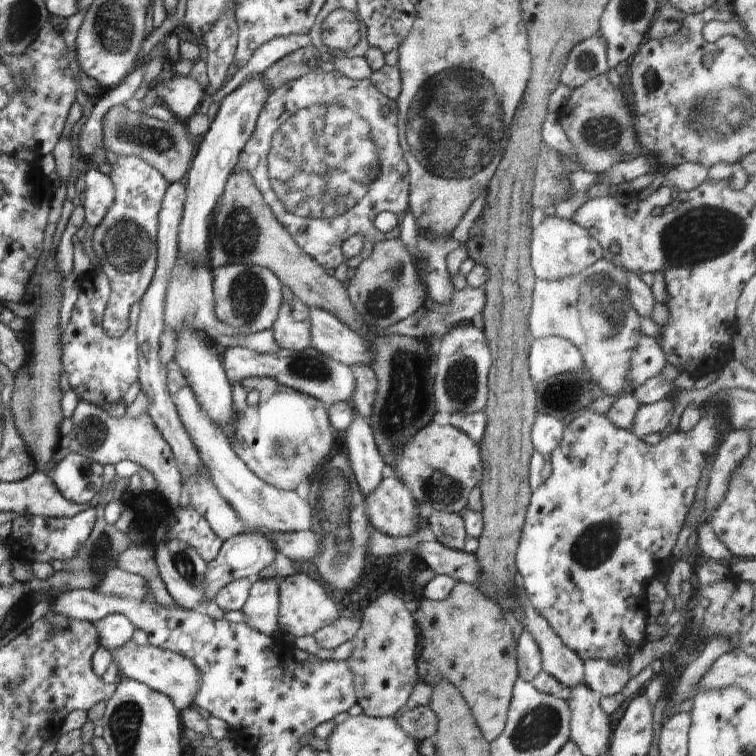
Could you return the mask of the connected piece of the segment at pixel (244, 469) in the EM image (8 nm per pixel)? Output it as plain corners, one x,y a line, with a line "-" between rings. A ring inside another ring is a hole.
190,386
180,388
172,398
184,429
188,432
204,468
211,475
211,481
248,528
270,533
311,531
313,509
307,500
300,498
295,490
278,489
255,476
254,472
234,452
231,442
223,431
200,409

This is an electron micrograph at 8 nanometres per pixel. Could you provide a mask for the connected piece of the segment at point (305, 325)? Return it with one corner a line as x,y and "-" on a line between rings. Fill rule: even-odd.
285,300
271,330
282,349
302,351
311,347
310,318
298,320
291,301

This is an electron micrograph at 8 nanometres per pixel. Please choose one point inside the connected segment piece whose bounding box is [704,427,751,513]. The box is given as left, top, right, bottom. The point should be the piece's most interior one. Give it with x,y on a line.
736,446

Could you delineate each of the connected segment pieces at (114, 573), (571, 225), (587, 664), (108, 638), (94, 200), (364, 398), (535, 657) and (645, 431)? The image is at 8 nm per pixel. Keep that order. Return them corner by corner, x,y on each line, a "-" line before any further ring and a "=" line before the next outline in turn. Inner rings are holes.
118,567
103,573
97,590
102,595
113,595
140,600
149,597
147,581
141,575
134,575
=
547,217
533,229
529,245
531,266
537,280
558,281
583,272
603,258
600,244
588,232
571,220
=
631,658
622,661
594,659
584,660
584,683
594,693
602,697
620,693
630,679
629,663
=
121,613
108,614
95,623
99,645
112,652
126,645
134,637
137,628
=
98,169
86,172
86,201
82,205
85,211
86,226
97,228
106,217
108,210
115,204
115,187
108,175
=
355,365
350,367
355,375
357,386
350,402
356,414
370,423
378,393
378,380
372,367
=
523,631
517,642
517,674
524,681
532,681
543,671
542,654
532,634
=
670,397
650,405
642,405
630,431
640,439
650,434
662,433
673,418
674,404

